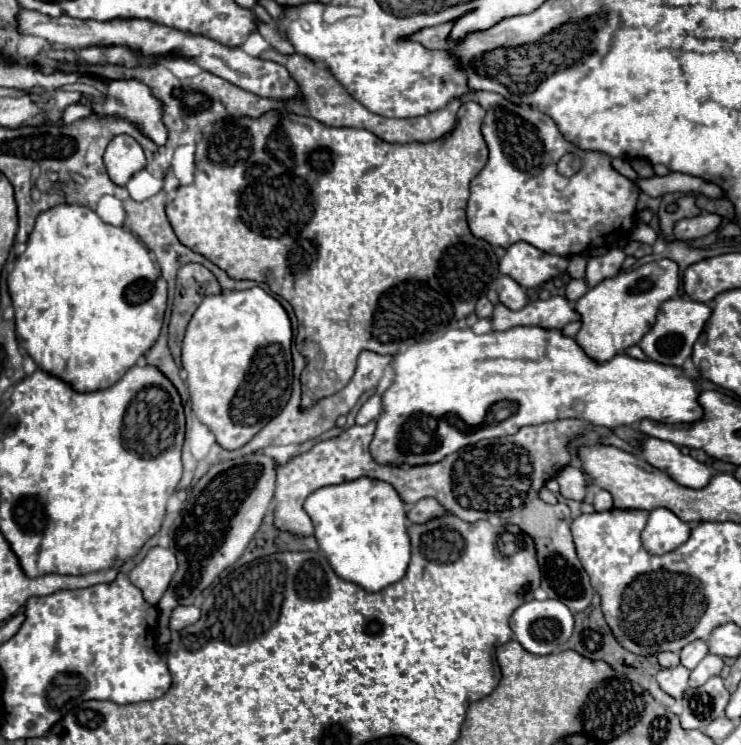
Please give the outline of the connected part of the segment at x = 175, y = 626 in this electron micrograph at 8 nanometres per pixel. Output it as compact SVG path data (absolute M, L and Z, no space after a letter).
M178 605L170 615L168 627L172 631L180 631L180 629L188 627L190 623L196 623L198 617L200 617L200 609L198 607L194 607L194 605Z

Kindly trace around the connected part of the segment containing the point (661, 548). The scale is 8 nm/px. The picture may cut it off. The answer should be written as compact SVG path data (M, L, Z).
M658 507L650 511L642 531L642 543L652 555L664 555L680 547L690 537L690 525L680 521L670 509Z

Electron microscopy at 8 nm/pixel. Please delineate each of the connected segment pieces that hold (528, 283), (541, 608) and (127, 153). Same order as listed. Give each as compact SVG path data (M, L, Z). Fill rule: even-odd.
M514 243L506 249L500 261L500 273L510 275L522 287L538 287L544 281L558 277L568 267L568 259L544 253L530 243Z
M532 599L512 613L510 627L516 635L516 641L526 651L530 651L534 655L550 655L550 653L556 653L560 649L560 645L564 645L570 639L570 635L574 631L574 615L562 601L556 601L556 599L536 601L536 599Z
M116 135L106 147L104 165L114 183L126 185L130 175L146 165L146 157L136 139L132 139L130 135Z

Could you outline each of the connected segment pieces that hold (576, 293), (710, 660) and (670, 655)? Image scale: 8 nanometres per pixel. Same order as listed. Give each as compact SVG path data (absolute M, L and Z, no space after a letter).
M572 279L566 287L566 297L570 301L578 301L586 291L588 291L588 285L586 285L584 279Z
M706 655L696 669L690 671L690 687L698 687L698 683L706 683L706 679L710 679L710 675L720 675L724 661L718 655Z
M660 651L656 657L658 657L660 667L676 667L676 665L680 665L678 653L674 653L674 651Z

